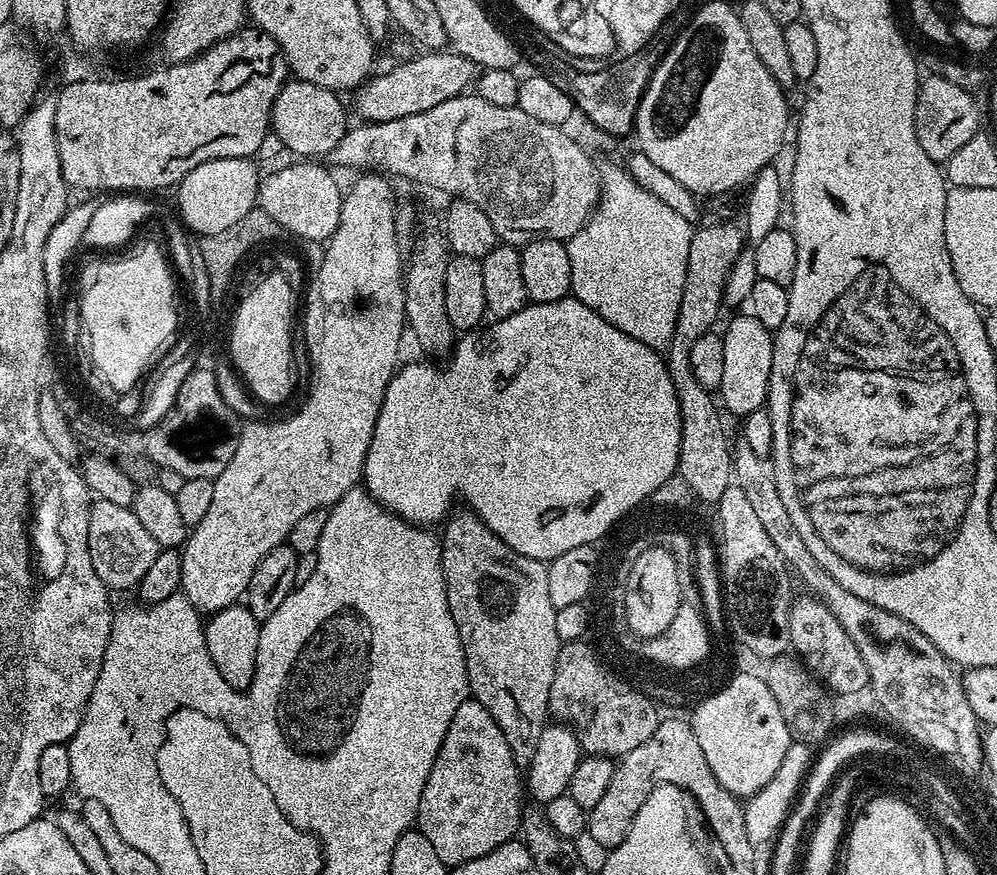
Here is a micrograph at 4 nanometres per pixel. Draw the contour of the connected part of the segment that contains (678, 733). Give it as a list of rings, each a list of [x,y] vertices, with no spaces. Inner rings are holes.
[[[661,719],[658,730],[654,730],[654,734],[646,738],[642,746],[619,757],[616,773],[614,778],[610,778],[606,795],[600,799],[598,806],[594,806],[587,813],[586,832],[609,850],[618,847],[628,837],[628,831],[642,802],[646,802],[646,798],[657,784],[676,784],[691,799],[693,796],[700,803],[700,808],[712,827],[712,836],[716,844],[721,840],[744,840],[744,844],[749,843],[744,804],[715,778],[687,719]]]

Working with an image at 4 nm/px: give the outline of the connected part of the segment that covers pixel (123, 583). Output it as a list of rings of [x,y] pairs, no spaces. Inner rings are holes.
[[[99,498],[91,501],[92,509],[88,519],[88,549],[90,562],[94,562],[94,570],[98,570],[98,578],[110,590],[116,588],[135,589],[139,585],[146,570],[153,565],[161,548],[150,538],[150,534],[138,522],[131,507],[118,506]]]

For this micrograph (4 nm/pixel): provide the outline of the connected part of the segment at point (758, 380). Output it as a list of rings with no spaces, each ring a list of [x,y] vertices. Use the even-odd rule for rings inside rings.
[[[751,314],[736,316],[722,332],[726,359],[722,361],[722,382],[718,389],[723,407],[737,418],[749,416],[754,410],[765,407],[768,398],[768,383],[772,373],[773,333]]]

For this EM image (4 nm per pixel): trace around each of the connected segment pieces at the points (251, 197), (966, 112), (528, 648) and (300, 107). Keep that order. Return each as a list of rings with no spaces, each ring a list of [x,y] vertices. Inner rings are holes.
[[[218,158],[194,166],[194,170],[184,176],[175,189],[176,204],[180,207],[179,219],[189,233],[197,237],[222,234],[222,230],[230,230],[230,226],[242,222],[242,218],[246,218],[246,214],[250,214],[250,210],[257,207],[262,176],[261,173],[256,173],[252,163],[248,158]]]
[[[928,74],[920,81],[918,98],[916,99],[916,137],[918,146],[926,150],[926,154],[937,162],[946,162],[962,147],[970,142],[974,134],[981,131],[981,105],[962,90],[962,86],[954,86],[946,78],[935,74]]]
[[[453,511],[447,517],[444,536],[442,532],[439,542],[446,598],[464,647],[468,691],[471,699],[490,710],[502,734],[506,734],[517,765],[527,766],[534,758],[534,750],[538,750],[544,725],[550,720],[550,686],[554,686],[554,670],[562,643],[555,629],[557,608],[550,602],[548,565],[543,560],[518,554],[475,512],[463,511]]]
[[[289,79],[274,98],[272,107],[272,123],[270,130],[282,138],[285,149],[293,152],[296,158],[324,158],[350,127],[348,116],[344,113],[344,104],[337,93],[326,90],[322,86],[314,86],[314,82]]]

